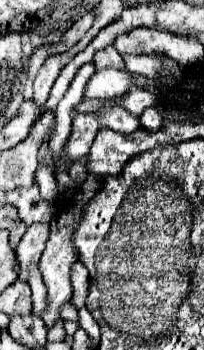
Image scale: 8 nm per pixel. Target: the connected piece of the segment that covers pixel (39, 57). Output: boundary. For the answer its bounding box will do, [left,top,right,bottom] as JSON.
[25,46,61,98]

